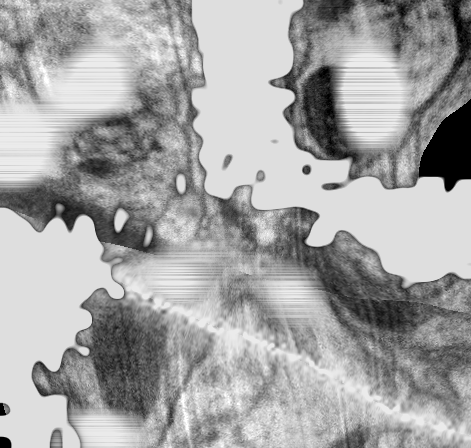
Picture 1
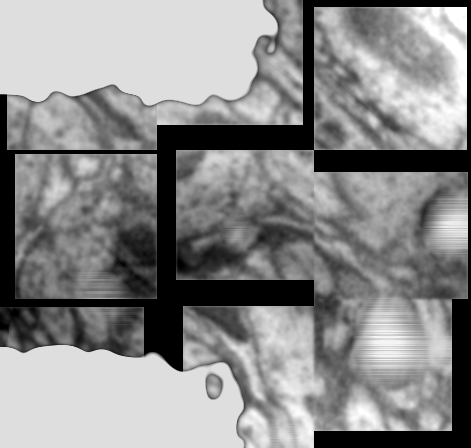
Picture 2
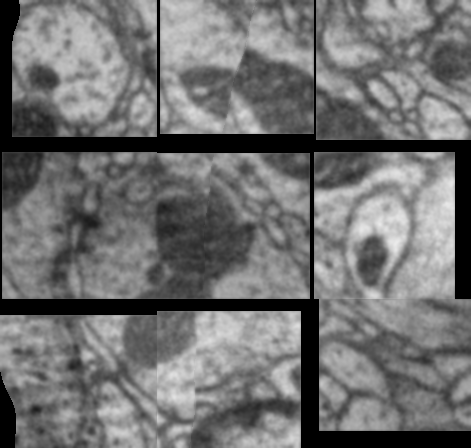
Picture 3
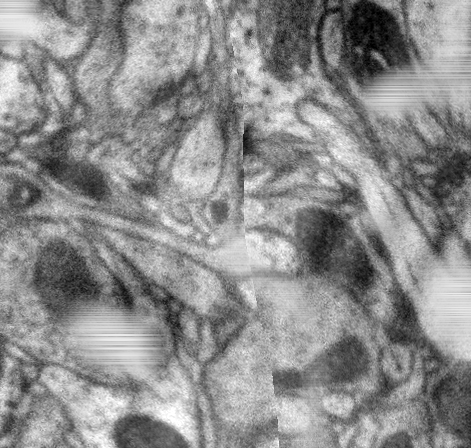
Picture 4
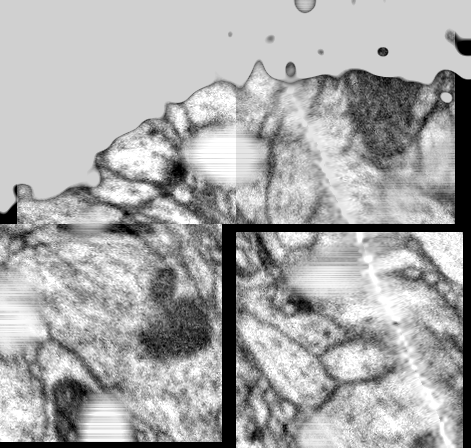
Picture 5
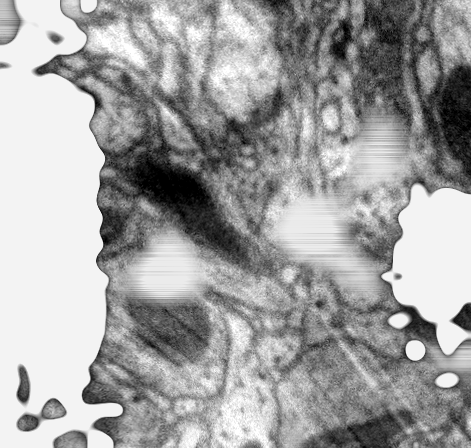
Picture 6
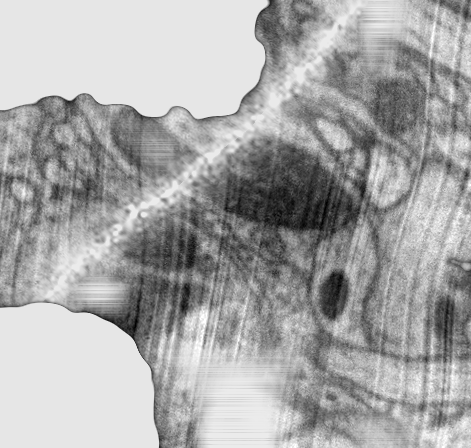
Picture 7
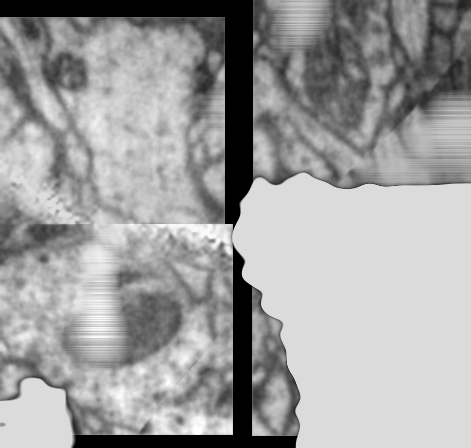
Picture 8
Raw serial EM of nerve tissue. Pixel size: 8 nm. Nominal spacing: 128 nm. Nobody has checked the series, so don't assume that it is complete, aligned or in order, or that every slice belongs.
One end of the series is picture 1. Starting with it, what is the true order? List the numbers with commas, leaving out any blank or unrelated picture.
1, 6, 4, 5, 8, 2, 3, 7

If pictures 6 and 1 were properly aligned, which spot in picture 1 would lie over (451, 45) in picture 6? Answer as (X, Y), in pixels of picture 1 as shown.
(323, 34)

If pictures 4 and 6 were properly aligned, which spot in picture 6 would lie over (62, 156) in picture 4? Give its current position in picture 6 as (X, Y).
(169, 170)

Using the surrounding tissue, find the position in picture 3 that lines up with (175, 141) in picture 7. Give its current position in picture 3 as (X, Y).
(267, 56)

